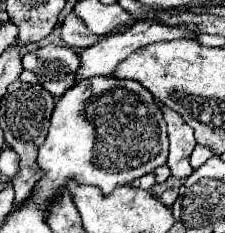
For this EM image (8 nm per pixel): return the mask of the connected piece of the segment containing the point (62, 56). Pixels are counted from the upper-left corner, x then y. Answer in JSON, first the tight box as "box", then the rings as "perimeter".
{"box":[22,45,80,95],"perimeter":[[[46,45],[36,51],[30,51],[22,57],[22,65],[28,71],[34,71],[40,77],[40,83],[54,95],[64,95],[72,85],[76,85],[76,71],[80,59],[74,49]]]}

